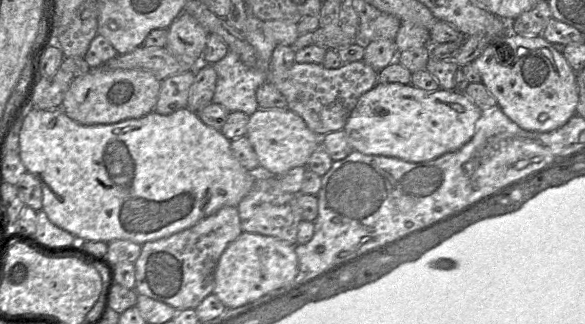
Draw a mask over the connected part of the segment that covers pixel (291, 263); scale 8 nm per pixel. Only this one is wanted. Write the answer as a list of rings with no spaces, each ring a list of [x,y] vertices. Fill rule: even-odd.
[[[244,232],[222,252],[214,275],[213,293],[225,308],[237,308],[287,285],[297,274],[295,245],[273,236]]]

